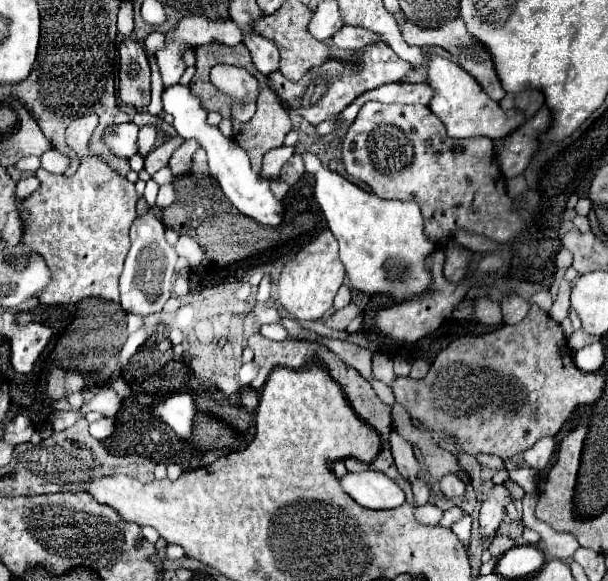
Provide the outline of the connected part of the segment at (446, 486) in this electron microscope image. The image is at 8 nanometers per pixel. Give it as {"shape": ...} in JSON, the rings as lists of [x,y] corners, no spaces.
{"shape":[[[447,475],[439,481],[439,487],[443,491],[445,497],[449,499],[455,499],[455,497],[463,497],[465,495],[465,483],[459,481],[455,475]]]}

